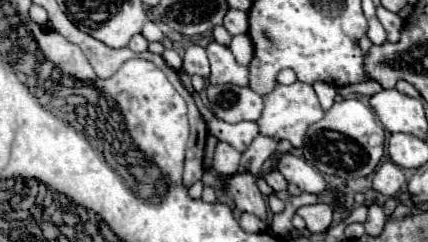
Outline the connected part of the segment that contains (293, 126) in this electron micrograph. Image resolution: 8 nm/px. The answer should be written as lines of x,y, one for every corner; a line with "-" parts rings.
294,82
290,86
280,84
262,98
264,98
264,112
258,120
260,132
276,140
288,140
294,148
302,148
302,140
304,140
308,126
318,122
324,116
312,84
304,84
304,82

